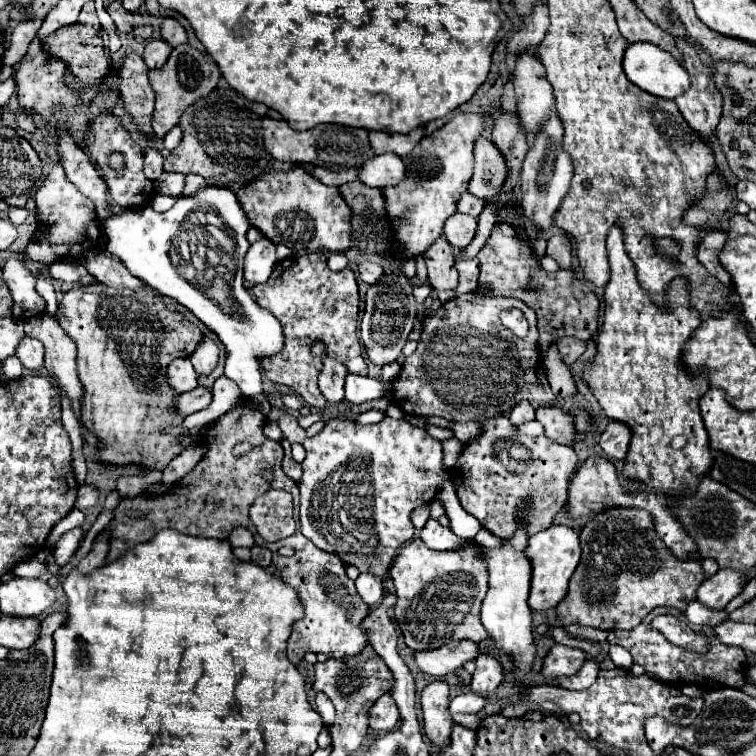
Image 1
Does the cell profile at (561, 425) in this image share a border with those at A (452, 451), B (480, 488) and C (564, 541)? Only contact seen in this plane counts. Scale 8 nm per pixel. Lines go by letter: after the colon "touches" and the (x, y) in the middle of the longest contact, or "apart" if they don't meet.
A: apart
B: touches (556, 441)
C: apart

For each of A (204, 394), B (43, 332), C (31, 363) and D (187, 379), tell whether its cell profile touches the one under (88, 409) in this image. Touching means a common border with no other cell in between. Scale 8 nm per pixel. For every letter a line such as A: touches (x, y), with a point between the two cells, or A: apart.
A: touches (173, 408)
B: touches (75, 356)
C: apart
D: touches (164, 373)

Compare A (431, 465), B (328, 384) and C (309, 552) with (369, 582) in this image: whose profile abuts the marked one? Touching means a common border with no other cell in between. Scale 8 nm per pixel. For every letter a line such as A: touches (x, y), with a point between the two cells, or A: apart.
A: touches (373, 576)
B: apart
C: touches (360, 595)

